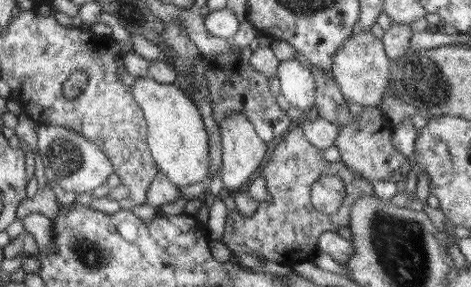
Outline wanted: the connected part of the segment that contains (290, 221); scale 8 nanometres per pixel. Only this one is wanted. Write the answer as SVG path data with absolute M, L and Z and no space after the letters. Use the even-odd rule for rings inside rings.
M301 125L287 132L280 146L270 152L260 171L267 182L269 201L261 202L252 216L243 218L236 209L228 210L221 241L230 249L234 259L241 254L250 254L292 268L317 253L317 241L323 232L349 228L351 206L359 199L377 197L371 182L346 167L340 159L329 163L323 152L307 140ZM321 175L341 178L347 187L347 195L335 214L319 211L310 201L311 186Z

